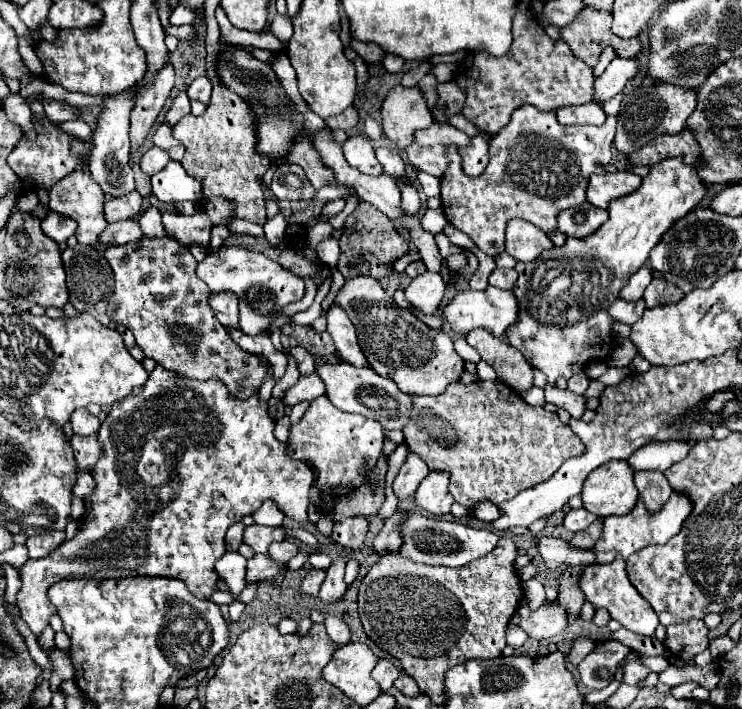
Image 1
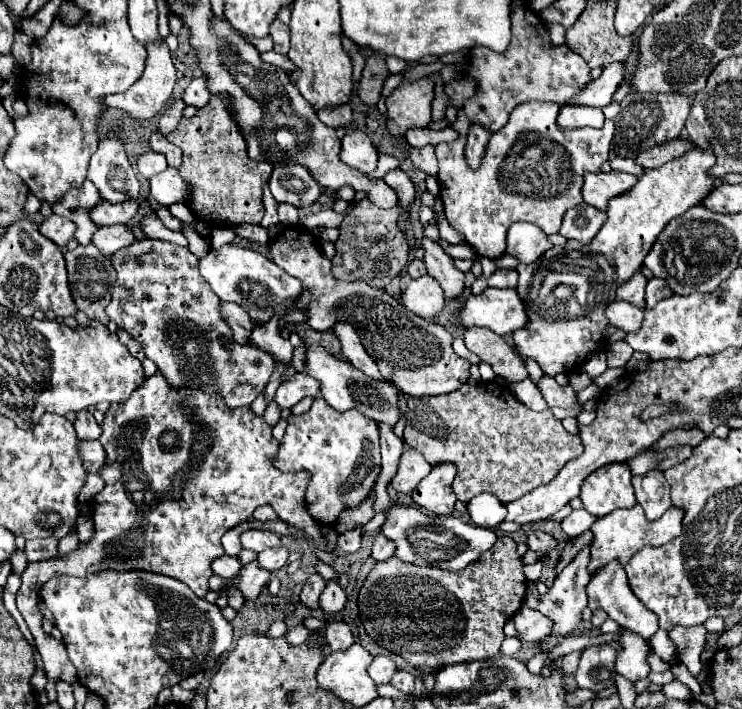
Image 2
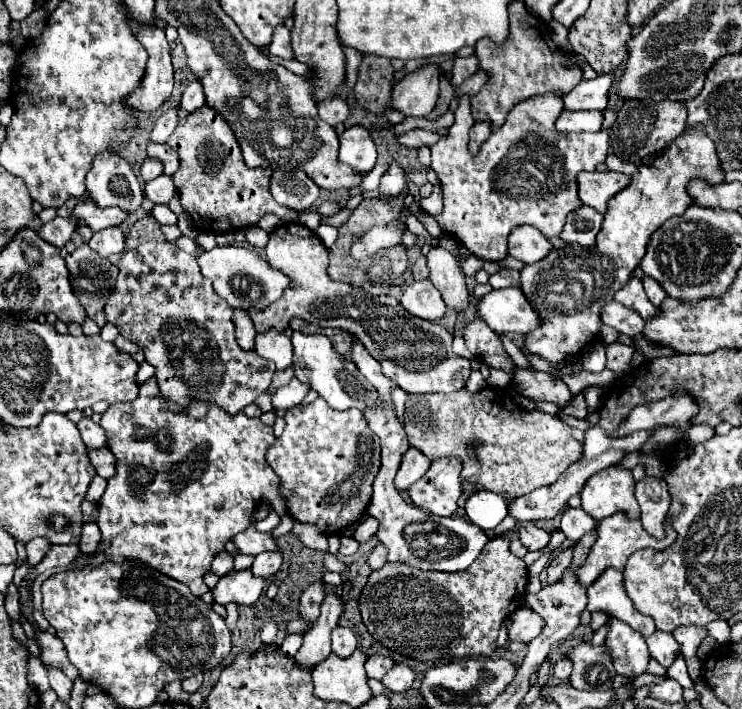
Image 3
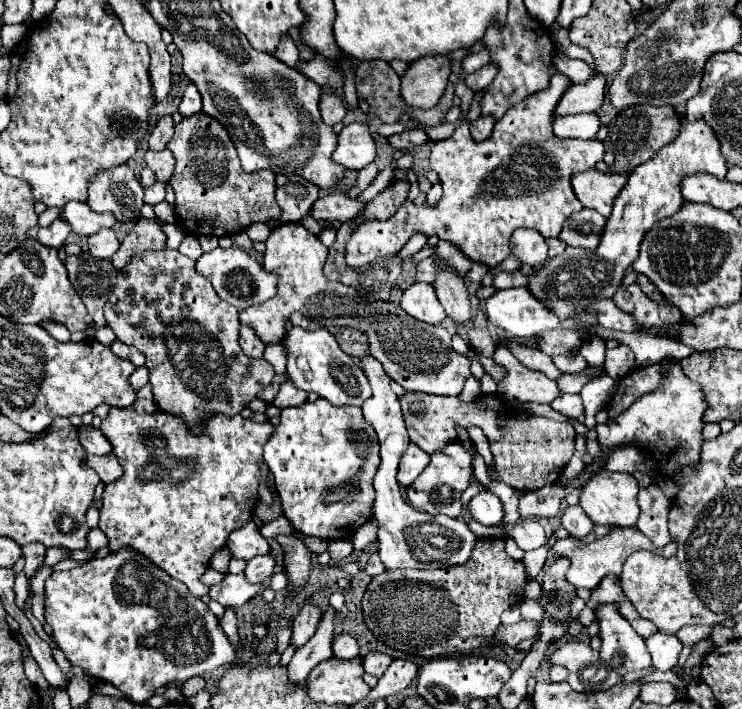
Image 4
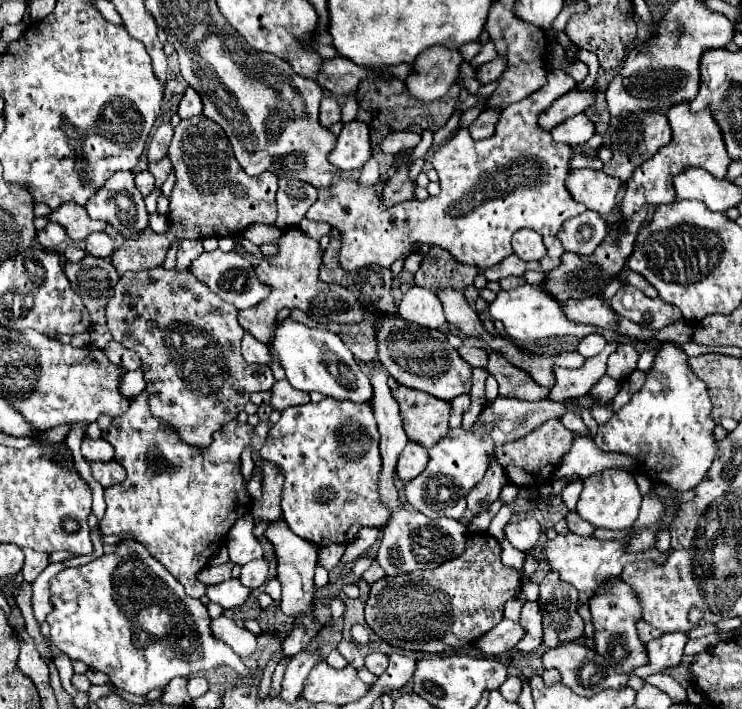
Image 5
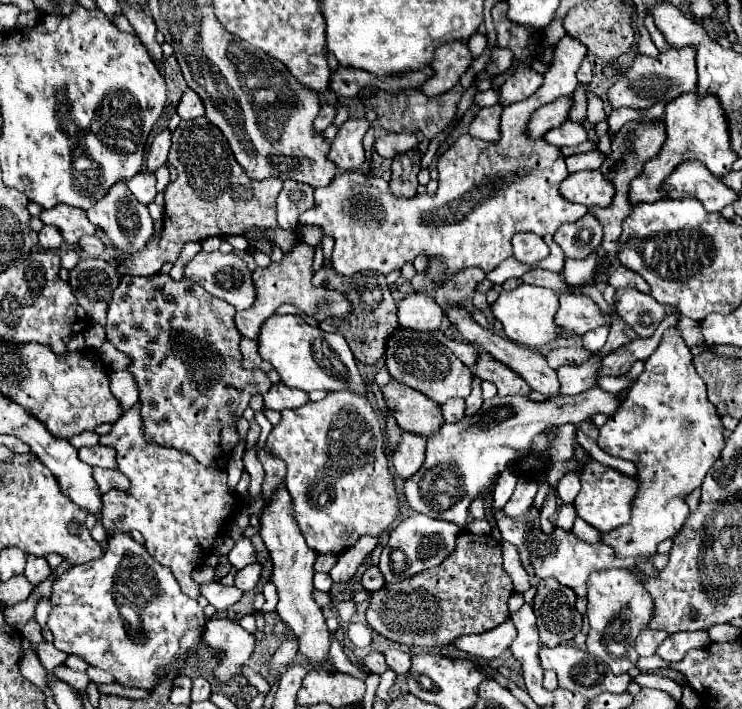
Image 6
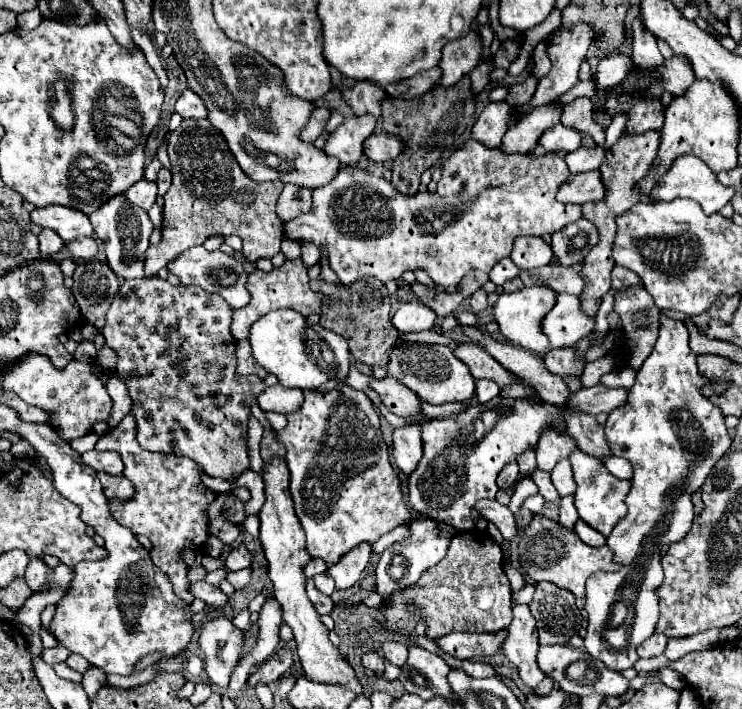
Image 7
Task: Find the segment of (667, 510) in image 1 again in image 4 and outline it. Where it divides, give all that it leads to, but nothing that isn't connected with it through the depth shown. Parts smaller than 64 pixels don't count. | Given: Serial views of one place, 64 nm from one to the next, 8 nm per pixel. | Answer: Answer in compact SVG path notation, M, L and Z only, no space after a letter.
M612 528L612 532L600 540L594 540L590 544L584 544L580 538L574 538L574 536L568 536L564 540L558 540L554 546L552 546L554 554L560 556L560 558L566 558L570 560L570 568L566 572L566 580L576 586L576 588L588 588L588 590L594 590L604 576L608 574L614 574L614 576L620 576L622 572L622 564L624 560L636 552L636 550L650 550L664 558L673 556L676 552L676 543L672 540L664 548L656 548L654 544L650 542L650 538L642 536L642 532L638 532L638 528Z

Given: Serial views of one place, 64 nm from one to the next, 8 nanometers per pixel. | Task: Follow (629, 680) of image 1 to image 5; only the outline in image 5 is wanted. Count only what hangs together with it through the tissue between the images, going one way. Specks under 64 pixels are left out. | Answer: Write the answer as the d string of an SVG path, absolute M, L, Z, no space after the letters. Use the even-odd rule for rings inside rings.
M620 576L602 582L592 592L590 614L594 624L594 636L592 636L594 650L602 654L618 674L630 674L634 668L644 666L648 662L648 656L644 654L644 646L640 644L636 634L636 622L642 618L642 604L638 600L638 594L624 580L620 580ZM620 650L624 650L624 656L620 656Z

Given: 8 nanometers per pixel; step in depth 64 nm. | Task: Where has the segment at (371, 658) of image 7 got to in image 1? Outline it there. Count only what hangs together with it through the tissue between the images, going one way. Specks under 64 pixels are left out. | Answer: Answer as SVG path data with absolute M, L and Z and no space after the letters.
M378 660L378 664L372 670L372 678L380 684L382 690L388 690L398 676L400 676L400 670L390 660Z

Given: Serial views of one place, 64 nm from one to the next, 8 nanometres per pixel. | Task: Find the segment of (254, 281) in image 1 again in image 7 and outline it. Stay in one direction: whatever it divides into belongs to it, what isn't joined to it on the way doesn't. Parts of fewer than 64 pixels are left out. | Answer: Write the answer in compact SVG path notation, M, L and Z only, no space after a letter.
M194 246L194 248L188 248L186 252L180 252L176 256L174 262L170 262L168 266L168 272L178 276L182 284L194 284L194 286L200 286L212 294L220 294L228 304L230 308L242 308L250 302L250 294L246 290L246 272L242 268L242 262L232 258L232 256L226 256L224 252L220 250L214 250L214 252L208 252L204 246Z

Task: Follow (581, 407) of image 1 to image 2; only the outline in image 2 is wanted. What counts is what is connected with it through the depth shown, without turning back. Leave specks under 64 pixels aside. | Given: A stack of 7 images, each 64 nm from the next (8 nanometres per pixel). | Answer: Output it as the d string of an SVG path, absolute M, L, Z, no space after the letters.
M542 376L536 382L538 390L542 392L544 400L548 402L548 406L560 406L560 408L572 408L576 404L576 392L572 390L570 384L560 386L552 376Z

